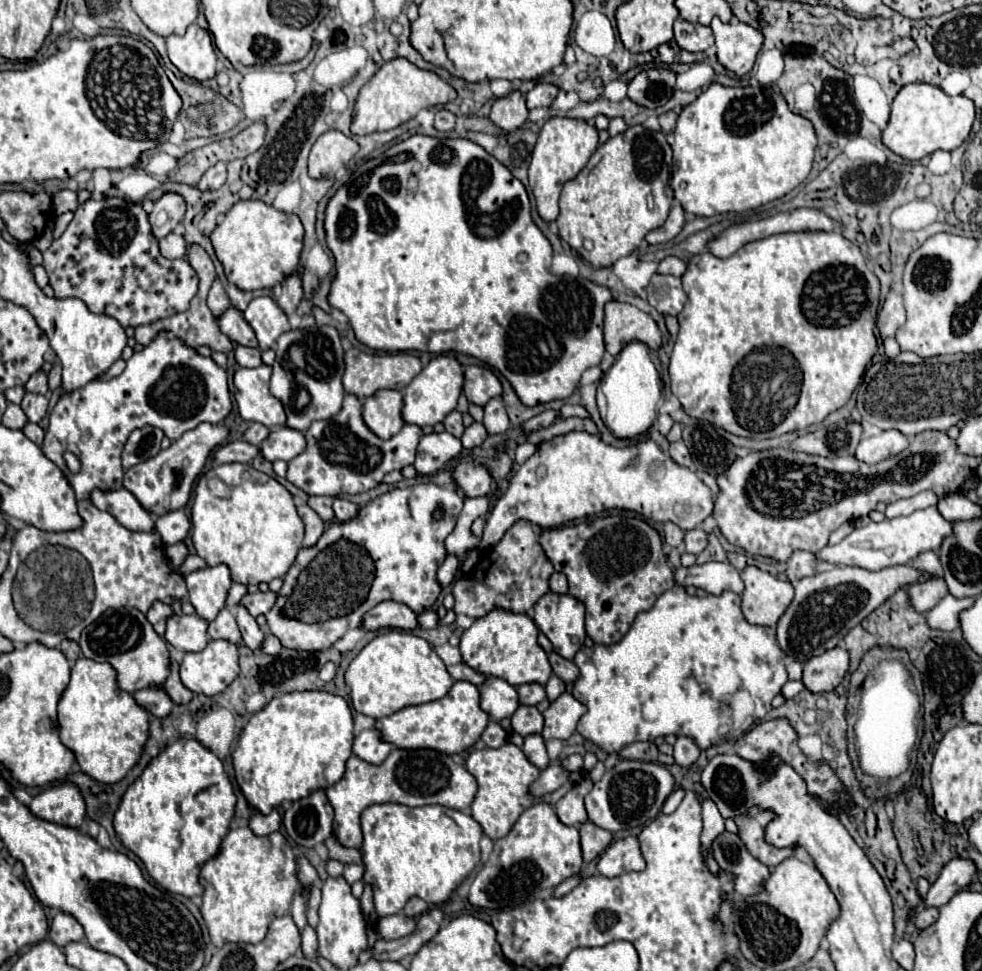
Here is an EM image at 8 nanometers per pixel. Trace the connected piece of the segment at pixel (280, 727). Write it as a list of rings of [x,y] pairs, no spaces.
[[[323,690],[289,692],[273,698],[263,710],[255,712],[239,736],[237,750],[233,752],[233,768],[239,788],[247,802],[261,814],[269,814],[285,800],[301,800],[315,790],[327,790],[339,782],[345,774],[345,762],[351,756],[353,744],[353,718],[349,704],[343,696],[335,696]]]

